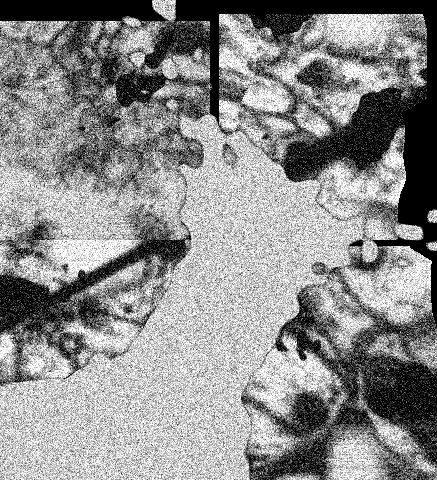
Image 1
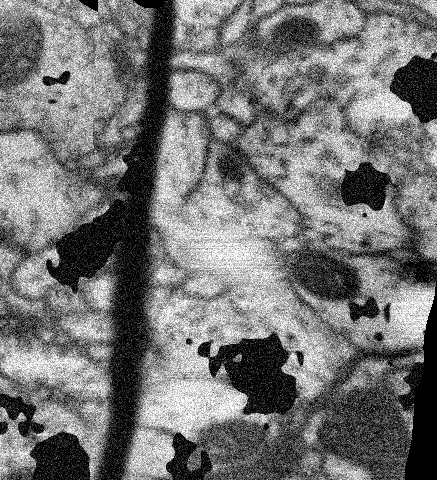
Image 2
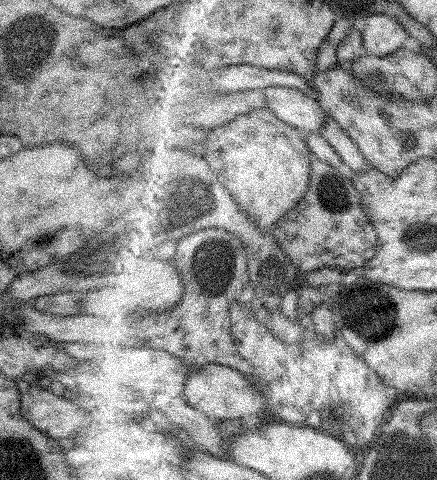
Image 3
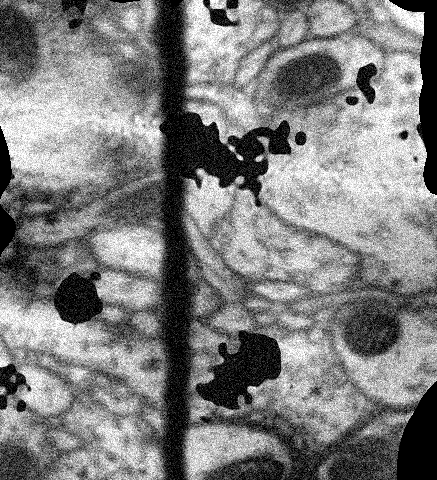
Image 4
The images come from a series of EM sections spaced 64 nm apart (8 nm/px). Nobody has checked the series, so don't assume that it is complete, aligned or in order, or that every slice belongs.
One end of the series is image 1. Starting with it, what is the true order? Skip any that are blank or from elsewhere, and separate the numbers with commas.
1, 3, 2, 4

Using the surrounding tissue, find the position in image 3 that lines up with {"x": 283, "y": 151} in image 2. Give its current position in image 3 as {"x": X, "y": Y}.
{"x": 386, "y": 198}

